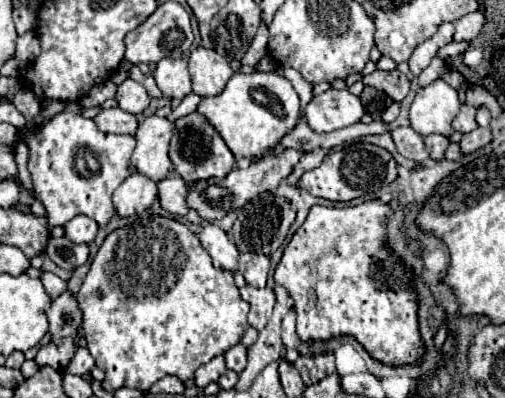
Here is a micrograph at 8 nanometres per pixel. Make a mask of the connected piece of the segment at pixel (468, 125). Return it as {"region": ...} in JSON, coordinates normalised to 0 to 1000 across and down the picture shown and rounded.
{"region":[[[919,261],[919,266],[911,271],[911,281],[907,281],[907,291],[895,302],[899,332],[915,332],[915,337],[935,332],[935,327],[947,317],[943,302],[939,302],[939,286],[943,286],[943,271]]]}

